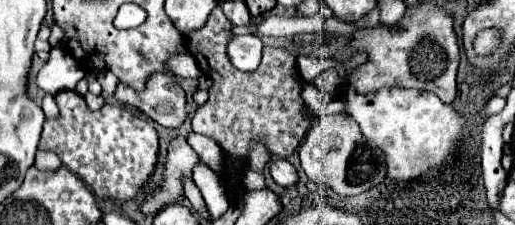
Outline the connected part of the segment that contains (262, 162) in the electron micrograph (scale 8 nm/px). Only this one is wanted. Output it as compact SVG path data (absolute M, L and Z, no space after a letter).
M251 142L249 146L249 170L255 170L255 172L263 172L267 162L271 160L271 154L269 150L263 146L263 142Z

